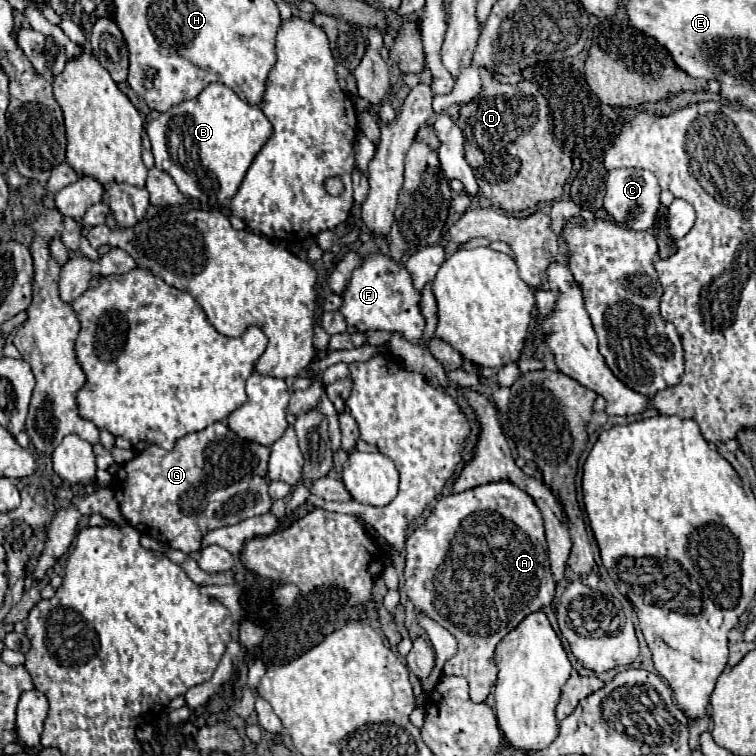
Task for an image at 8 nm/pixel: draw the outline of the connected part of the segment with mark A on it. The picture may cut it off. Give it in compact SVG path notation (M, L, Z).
M491 481L459 495L447 495L439 499L425 519L405 541L405 589L415 609L429 615L459 643L459 651L447 661L443 669L447 675L465 677L469 683L469 697L473 703L485 703L491 687L497 679L495 647L511 633L527 615L543 611L551 605L555 595L555 583L549 571L547 541L543 517L535 501L511 481Z

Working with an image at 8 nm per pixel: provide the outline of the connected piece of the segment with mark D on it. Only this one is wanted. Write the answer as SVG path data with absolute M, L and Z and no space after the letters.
M481 69L481 81L483 89L479 97L467 105L461 105L457 125L465 135L465 155L475 173L483 197L487 197L495 209L501 209L505 213L521 213L527 209L535 209L539 203L559 199L571 175L571 159L563 157L559 147L553 143L547 99L531 81L505 85L493 79L485 69Z

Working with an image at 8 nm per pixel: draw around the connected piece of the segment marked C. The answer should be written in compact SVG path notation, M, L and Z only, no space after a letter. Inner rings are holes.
M615 169L607 177L607 191L605 191L605 211L621 225L633 231L651 229L655 223L655 215L659 211L659 195L661 187L657 177L645 169Z

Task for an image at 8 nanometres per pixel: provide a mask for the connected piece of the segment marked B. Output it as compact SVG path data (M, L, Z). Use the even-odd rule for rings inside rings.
M211 83L195 99L173 105L145 127L155 155L155 167L169 173L185 197L215 205L229 201L255 155L267 143L273 127L265 113L221 83Z

